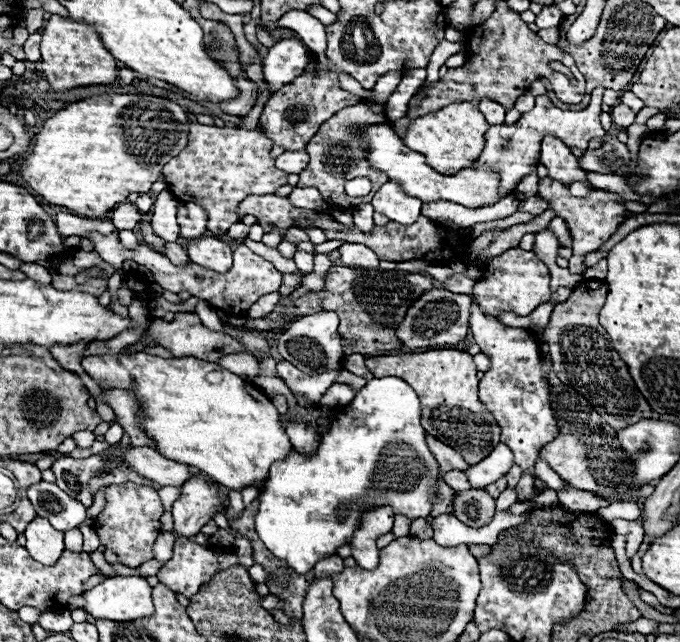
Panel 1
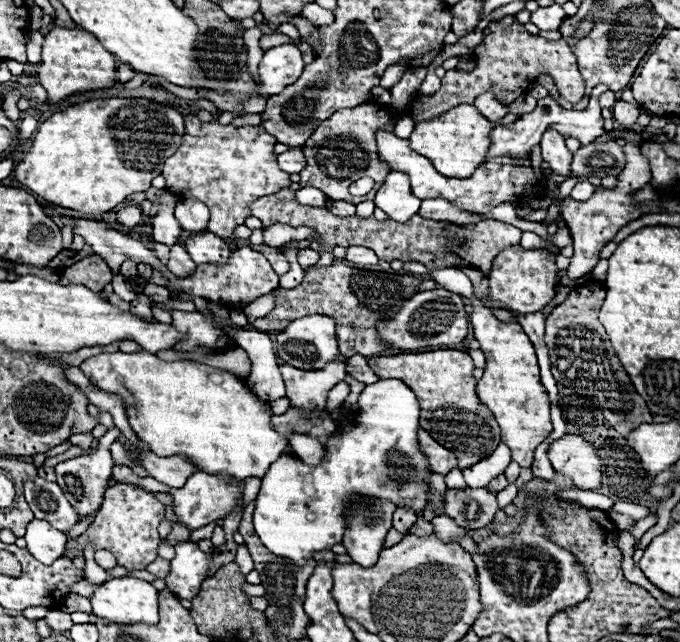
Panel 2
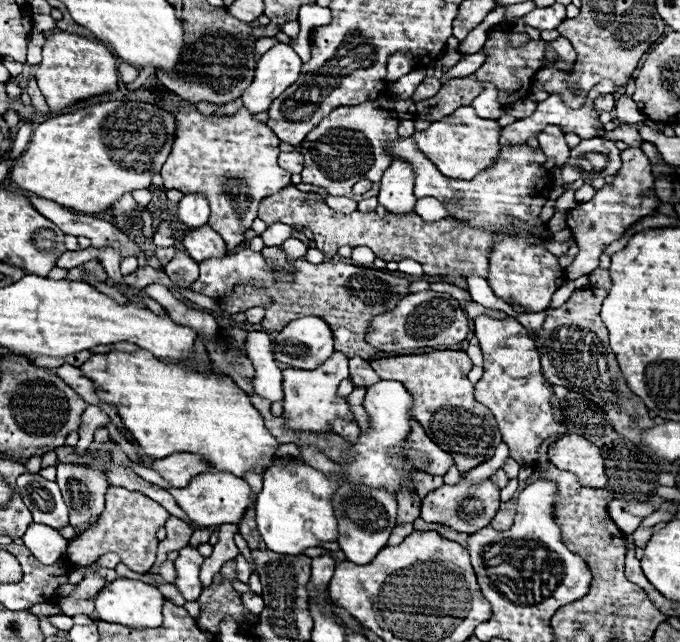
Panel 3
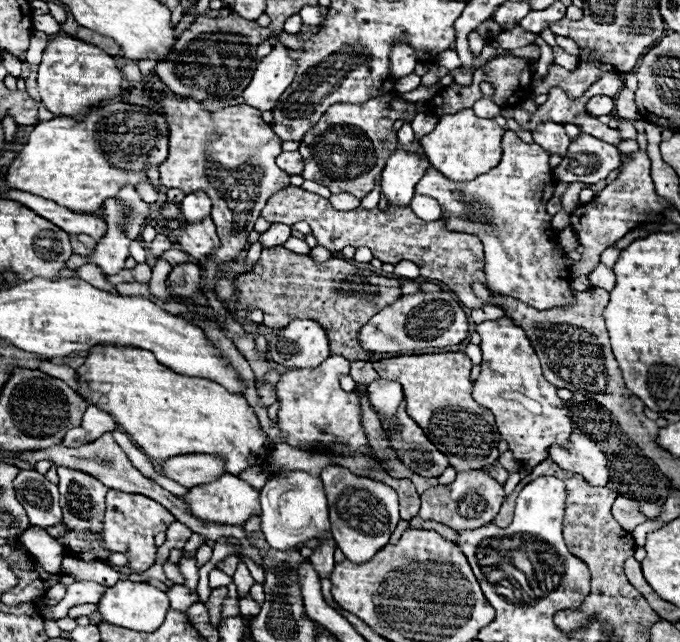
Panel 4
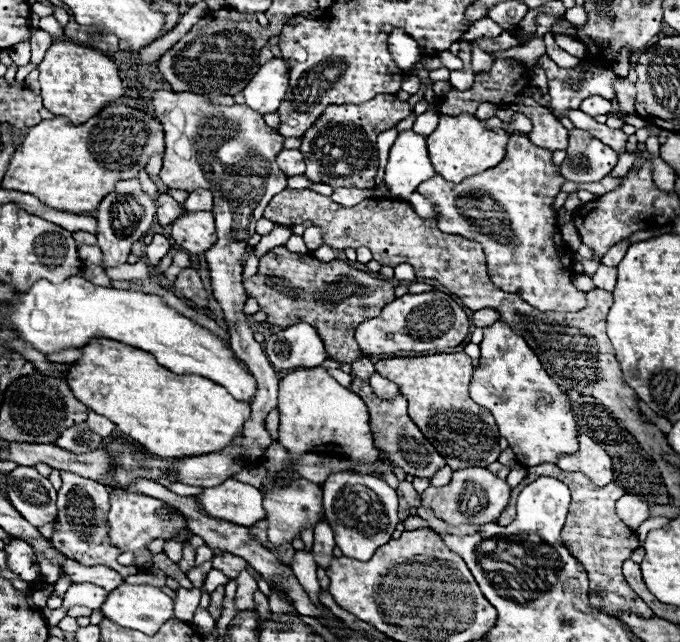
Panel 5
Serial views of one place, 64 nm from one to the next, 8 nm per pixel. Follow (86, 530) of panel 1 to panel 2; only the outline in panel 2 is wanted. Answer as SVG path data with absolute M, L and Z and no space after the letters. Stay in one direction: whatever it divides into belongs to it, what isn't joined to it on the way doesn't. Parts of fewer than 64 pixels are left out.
M88 545L84 550L85 558L85 579L92 584L104 584L108 580L108 574L94 562L94 548Z

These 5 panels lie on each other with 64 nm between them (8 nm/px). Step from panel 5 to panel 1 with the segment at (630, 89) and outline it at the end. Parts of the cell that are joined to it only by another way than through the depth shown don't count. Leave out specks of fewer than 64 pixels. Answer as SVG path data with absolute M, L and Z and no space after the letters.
M616 104L612 110L612 120L620 128L628 128L630 124L634 124L634 118L636 118L636 114L624 104Z

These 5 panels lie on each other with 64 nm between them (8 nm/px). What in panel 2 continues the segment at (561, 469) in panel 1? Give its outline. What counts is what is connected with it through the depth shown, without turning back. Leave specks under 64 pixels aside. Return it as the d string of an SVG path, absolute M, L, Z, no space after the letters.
M564 434L548 446L548 460L554 470L570 476L576 488L598 490L600 482L600 458L596 450L576 434Z

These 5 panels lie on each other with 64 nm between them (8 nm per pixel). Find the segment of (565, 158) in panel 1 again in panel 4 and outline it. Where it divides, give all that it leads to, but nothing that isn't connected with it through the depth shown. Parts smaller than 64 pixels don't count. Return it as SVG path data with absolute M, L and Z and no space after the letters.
M542 124L542 128L536 128L532 136L534 136L534 142L540 144L548 154L566 156L570 140L562 124Z

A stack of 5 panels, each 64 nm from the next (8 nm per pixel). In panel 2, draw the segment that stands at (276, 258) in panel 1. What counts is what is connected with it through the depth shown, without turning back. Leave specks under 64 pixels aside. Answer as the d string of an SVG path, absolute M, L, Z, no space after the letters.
M280 250L274 252L274 256L272 256L272 268L274 268L278 274L286 274L286 272L290 270L290 264L288 264L284 252L280 252Z

